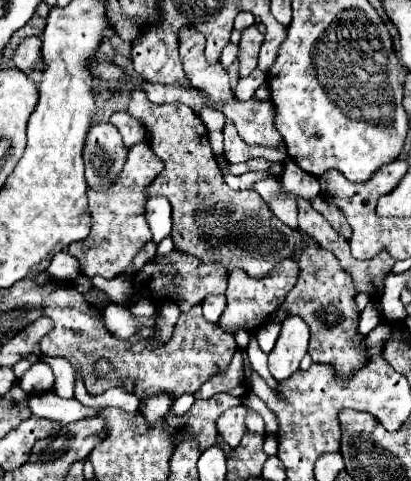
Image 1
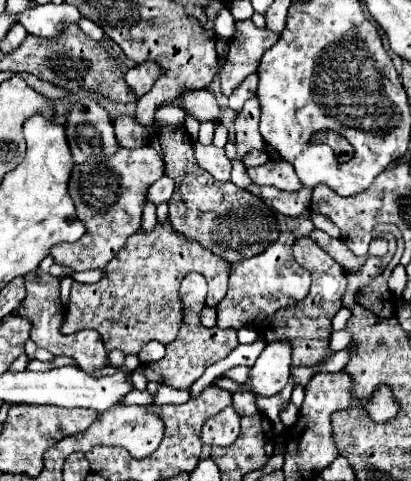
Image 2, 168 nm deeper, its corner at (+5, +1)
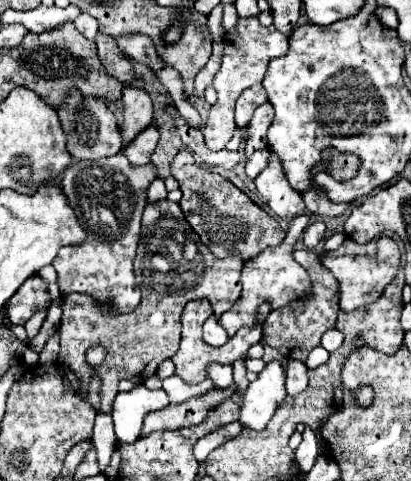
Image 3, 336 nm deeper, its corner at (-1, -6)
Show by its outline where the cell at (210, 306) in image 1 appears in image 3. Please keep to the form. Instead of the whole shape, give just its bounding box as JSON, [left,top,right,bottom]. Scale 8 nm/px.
[204,316,228,346]

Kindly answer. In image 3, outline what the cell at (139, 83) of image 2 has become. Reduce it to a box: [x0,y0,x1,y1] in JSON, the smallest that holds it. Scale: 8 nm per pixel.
[122,84,154,146]

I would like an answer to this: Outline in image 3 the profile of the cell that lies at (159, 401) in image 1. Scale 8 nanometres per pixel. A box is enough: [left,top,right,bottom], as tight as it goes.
[288,358,308,396]

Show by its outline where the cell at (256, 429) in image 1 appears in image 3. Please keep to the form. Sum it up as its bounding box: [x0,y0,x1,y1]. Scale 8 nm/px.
[234,360,248,400]

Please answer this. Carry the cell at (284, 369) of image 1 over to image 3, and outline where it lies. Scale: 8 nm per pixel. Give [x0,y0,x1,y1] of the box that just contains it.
[240,360,286,430]

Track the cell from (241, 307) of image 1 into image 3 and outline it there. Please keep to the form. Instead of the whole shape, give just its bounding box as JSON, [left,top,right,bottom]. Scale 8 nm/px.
[220,214,312,336]

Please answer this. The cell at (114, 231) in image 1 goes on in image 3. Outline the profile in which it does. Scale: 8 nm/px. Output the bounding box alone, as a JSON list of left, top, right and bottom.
[52,152,158,312]

